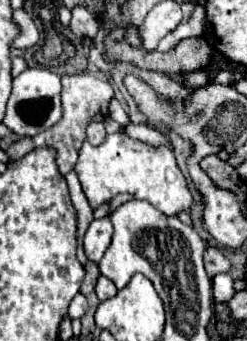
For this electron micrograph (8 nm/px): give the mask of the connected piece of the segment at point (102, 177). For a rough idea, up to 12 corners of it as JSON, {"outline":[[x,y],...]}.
{"outline":[[124,131],[74,169],[92,209],[118,193],[164,215],[194,205],[172,149]]}

